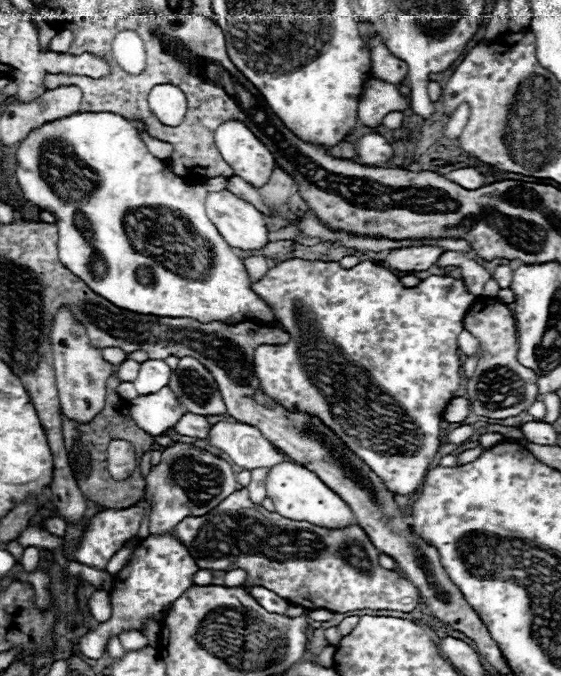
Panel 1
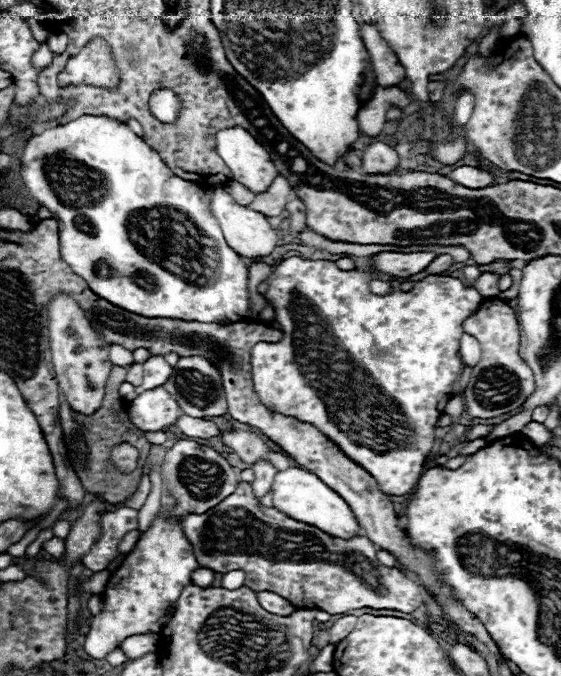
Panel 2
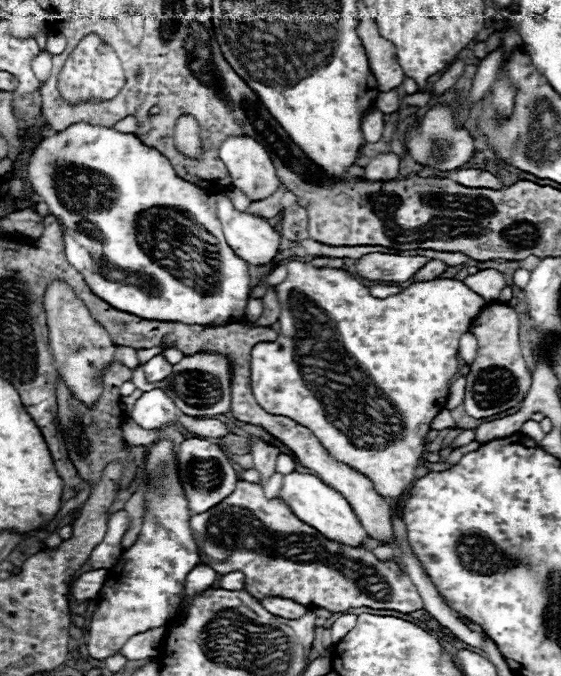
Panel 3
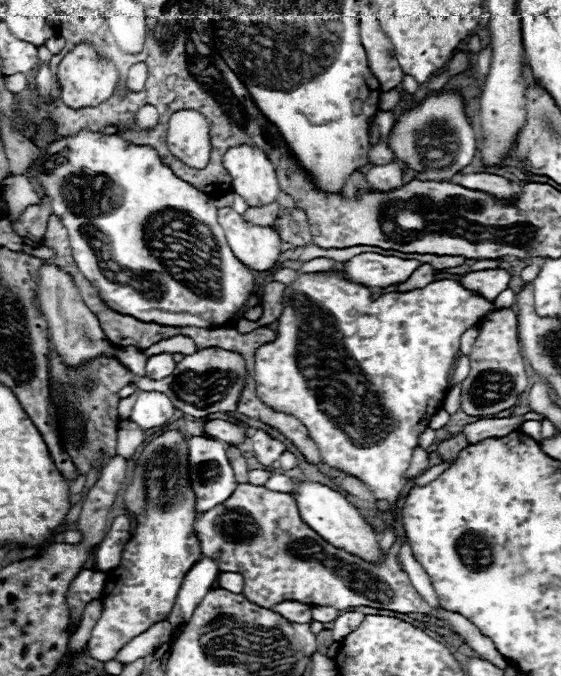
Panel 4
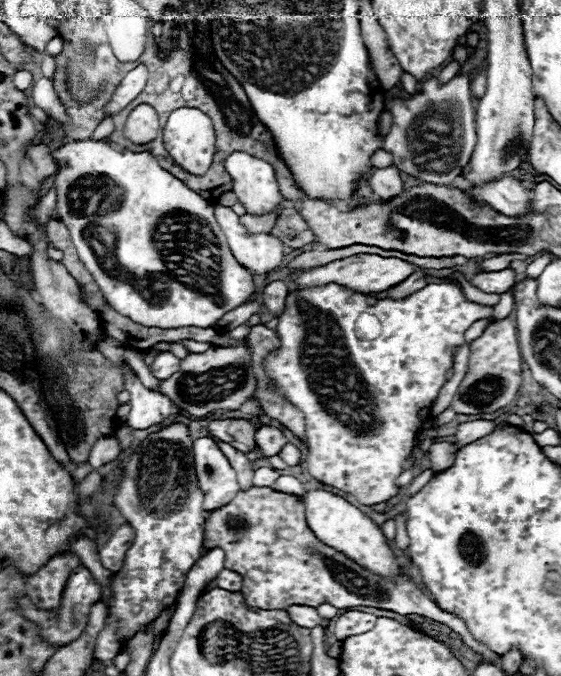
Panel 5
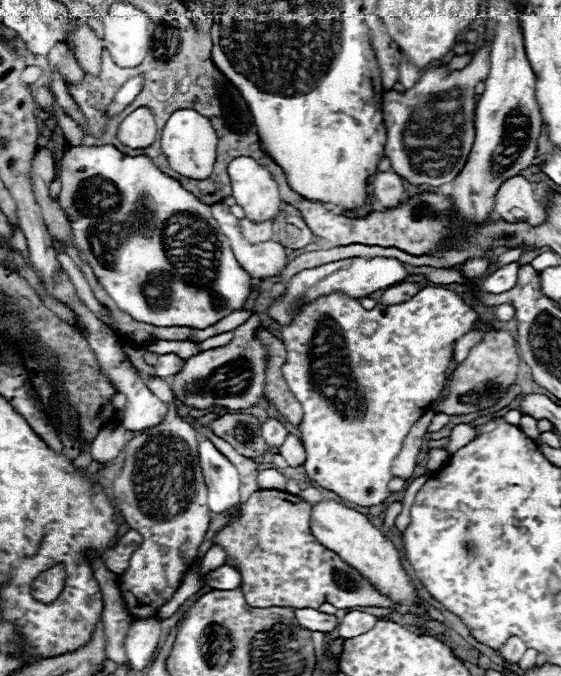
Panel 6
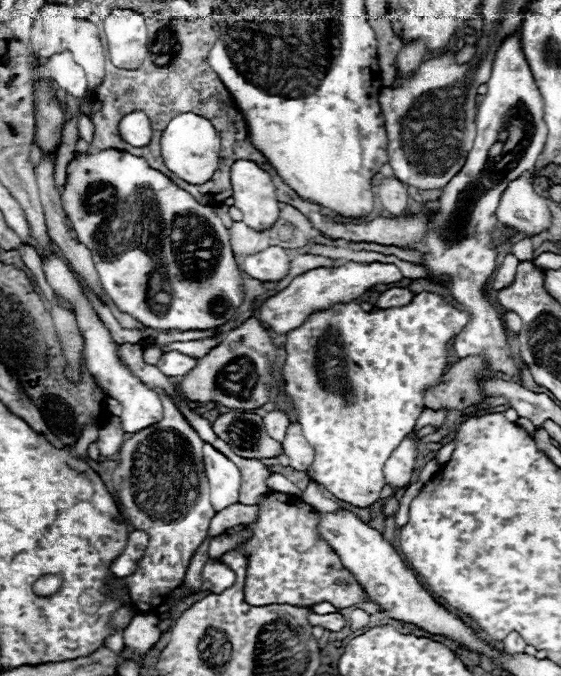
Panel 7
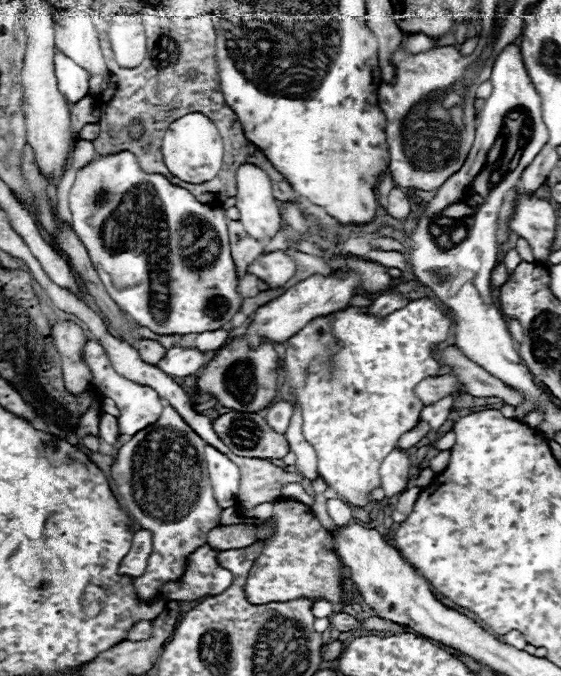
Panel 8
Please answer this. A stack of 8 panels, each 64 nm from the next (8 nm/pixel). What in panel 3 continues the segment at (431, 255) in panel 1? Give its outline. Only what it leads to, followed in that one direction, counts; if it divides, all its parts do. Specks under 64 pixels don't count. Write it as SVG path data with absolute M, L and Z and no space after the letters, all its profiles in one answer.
M366 254L356 264L356 274L372 282L404 282L428 262L426 256L398 254Z

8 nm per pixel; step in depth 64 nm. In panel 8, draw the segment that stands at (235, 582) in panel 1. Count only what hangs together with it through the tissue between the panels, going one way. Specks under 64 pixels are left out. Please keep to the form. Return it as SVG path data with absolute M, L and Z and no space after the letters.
M208 544L200 546L186 566L186 574L178 582L164 586L164 600L196 600L202 596L222 594L234 580L230 570L224 570L216 560L216 550Z

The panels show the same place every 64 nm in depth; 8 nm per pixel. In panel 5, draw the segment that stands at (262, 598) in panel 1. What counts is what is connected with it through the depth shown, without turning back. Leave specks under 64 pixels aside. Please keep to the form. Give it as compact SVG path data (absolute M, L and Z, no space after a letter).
M292 604L290 608L284 608L290 616L292 622L296 622L298 626L304 626L304 628L314 628L318 624L322 624L324 628L330 624L330 620L322 620L318 618L318 612L316 608L310 608L310 606L298 606L298 604Z

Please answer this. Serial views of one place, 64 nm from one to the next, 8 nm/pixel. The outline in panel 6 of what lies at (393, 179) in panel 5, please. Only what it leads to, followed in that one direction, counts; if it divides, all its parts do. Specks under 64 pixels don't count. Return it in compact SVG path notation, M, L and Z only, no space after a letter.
M394 170L376 172L372 180L372 188L374 188L374 196L380 200L384 208L392 208L406 198L404 180Z

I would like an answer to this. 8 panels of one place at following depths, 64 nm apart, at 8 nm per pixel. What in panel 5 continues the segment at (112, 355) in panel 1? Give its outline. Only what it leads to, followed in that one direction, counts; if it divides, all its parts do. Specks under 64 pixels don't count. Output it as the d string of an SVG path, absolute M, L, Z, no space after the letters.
M126 348L126 352L124 352L124 360L126 360L126 364L134 370L134 374L142 380L142 384L144 384L146 388L152 388L152 390L154 390L154 386L156 386L160 380L156 380L156 378L152 376L150 368L148 368L146 362L144 362L142 352L138 352L136 348Z

